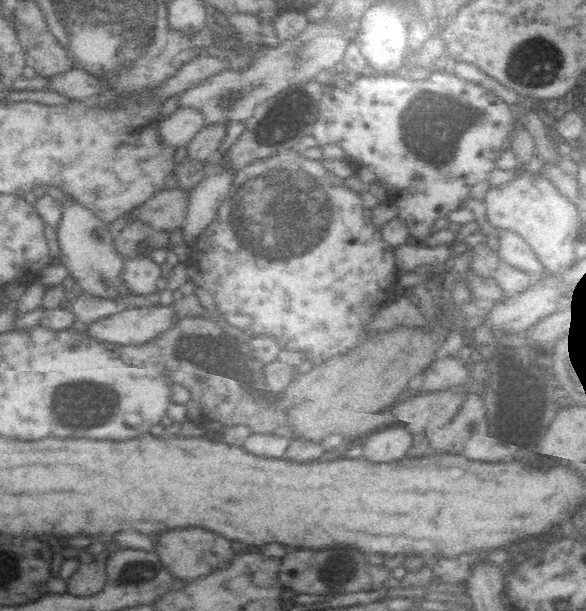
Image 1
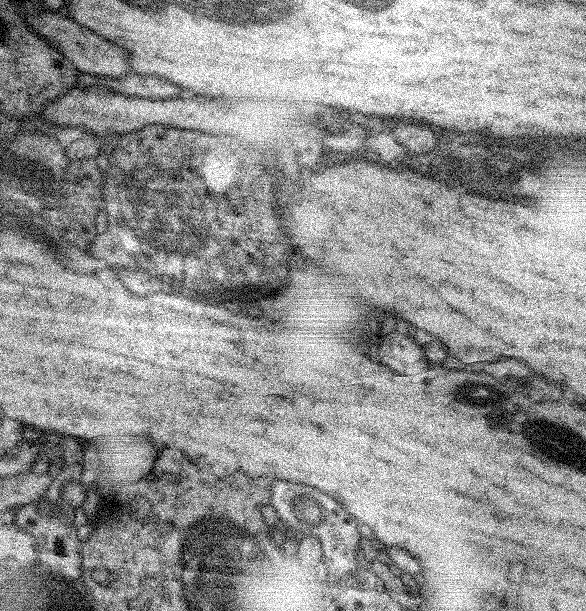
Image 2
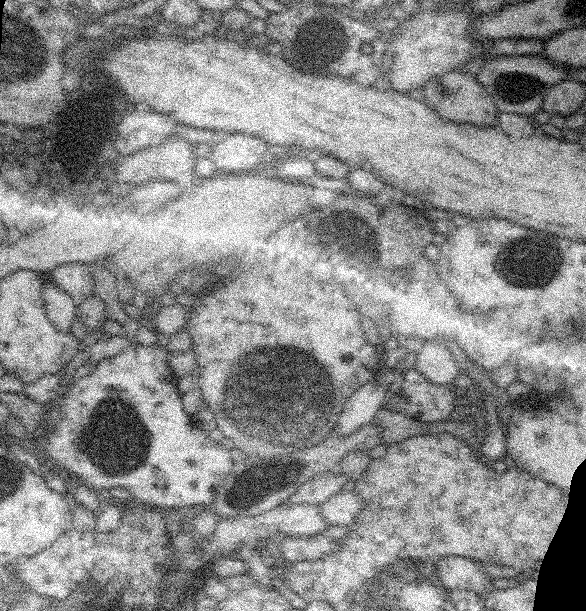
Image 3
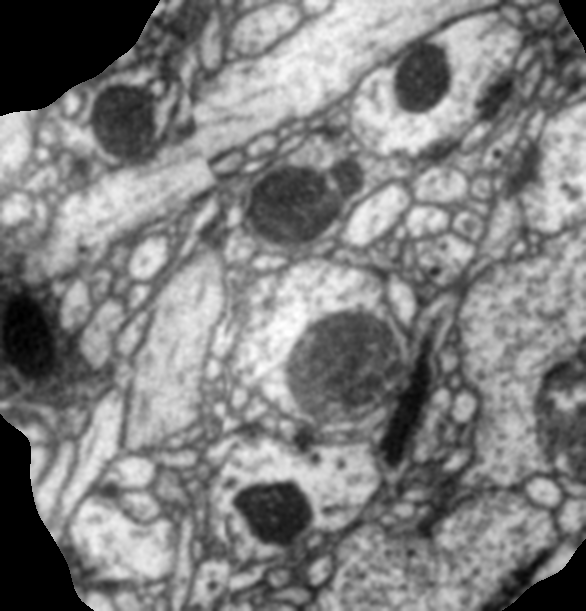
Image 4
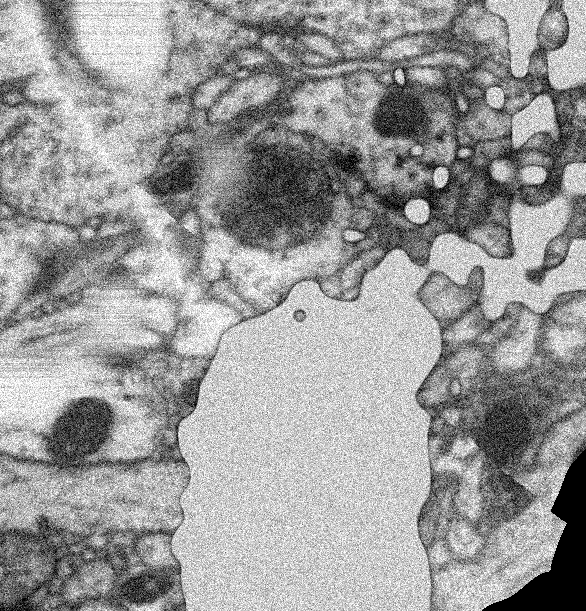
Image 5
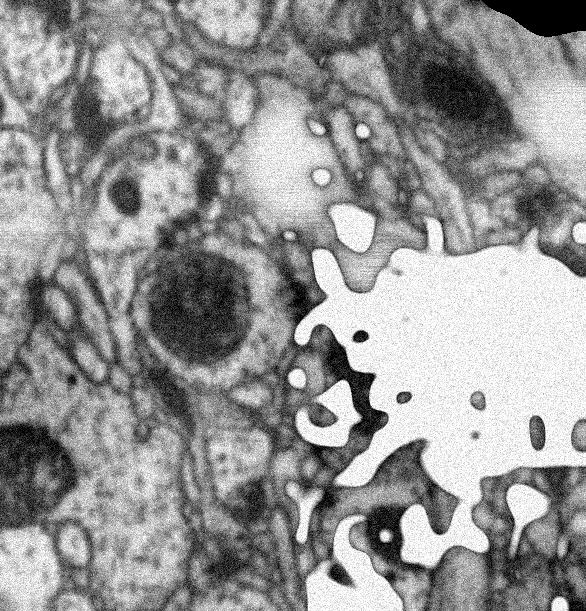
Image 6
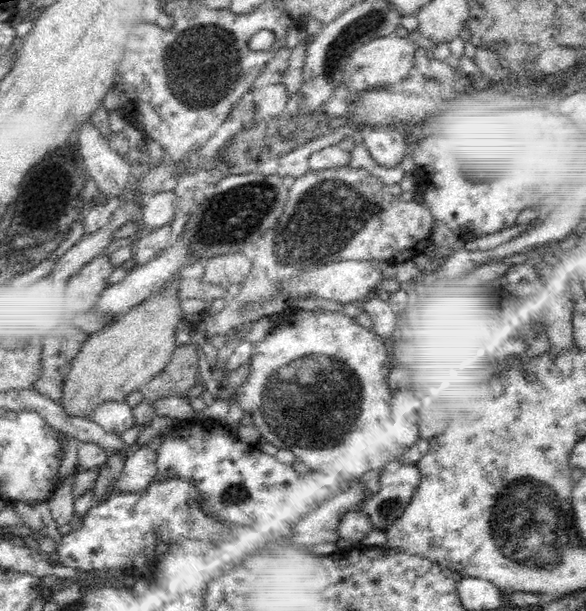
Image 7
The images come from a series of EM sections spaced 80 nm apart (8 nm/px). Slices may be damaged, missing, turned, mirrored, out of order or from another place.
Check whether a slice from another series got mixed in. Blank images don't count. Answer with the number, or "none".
2

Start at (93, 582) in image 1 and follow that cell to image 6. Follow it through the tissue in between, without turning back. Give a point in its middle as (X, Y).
(541, 525)

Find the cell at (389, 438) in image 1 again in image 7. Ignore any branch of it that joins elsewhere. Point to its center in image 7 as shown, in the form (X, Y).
(159, 210)

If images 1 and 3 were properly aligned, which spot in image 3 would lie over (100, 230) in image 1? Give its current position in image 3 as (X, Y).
(456, 422)

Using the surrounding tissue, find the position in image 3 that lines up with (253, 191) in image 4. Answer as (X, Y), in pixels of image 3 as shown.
(334, 207)

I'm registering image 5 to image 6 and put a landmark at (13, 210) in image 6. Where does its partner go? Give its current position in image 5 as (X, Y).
(368, 7)

